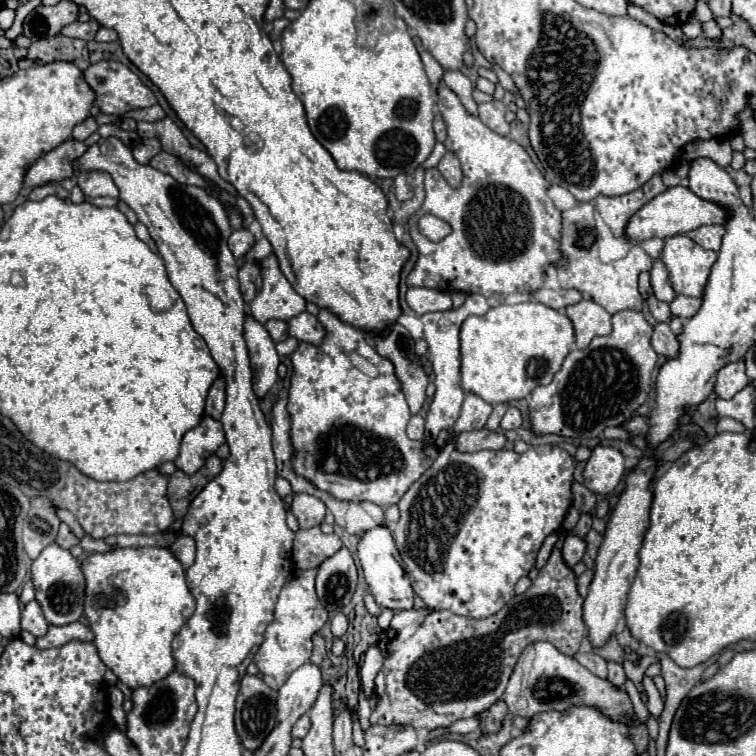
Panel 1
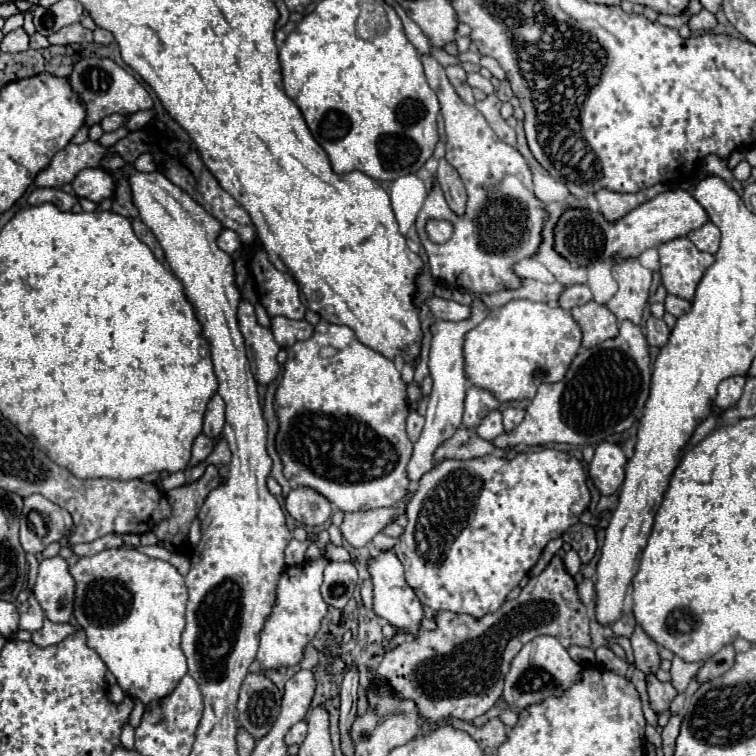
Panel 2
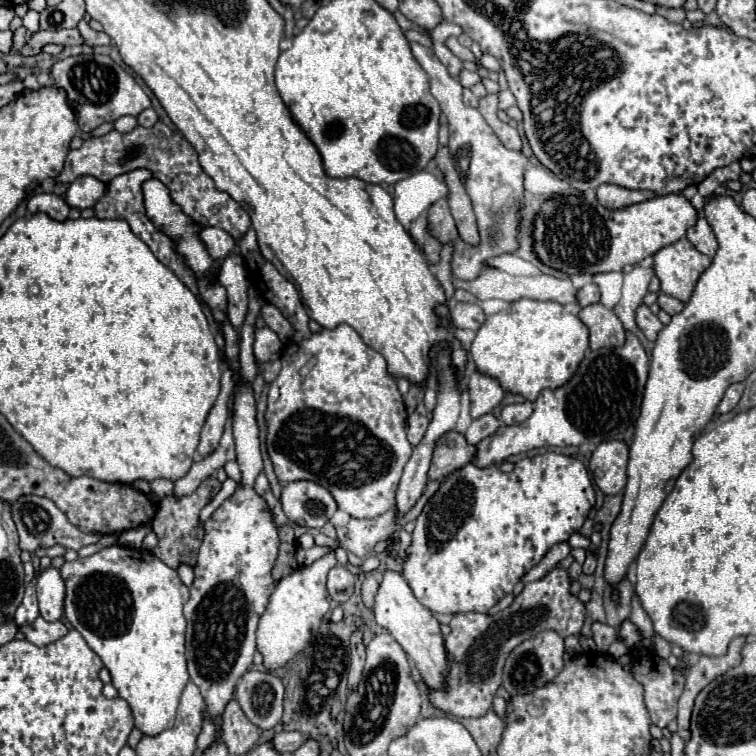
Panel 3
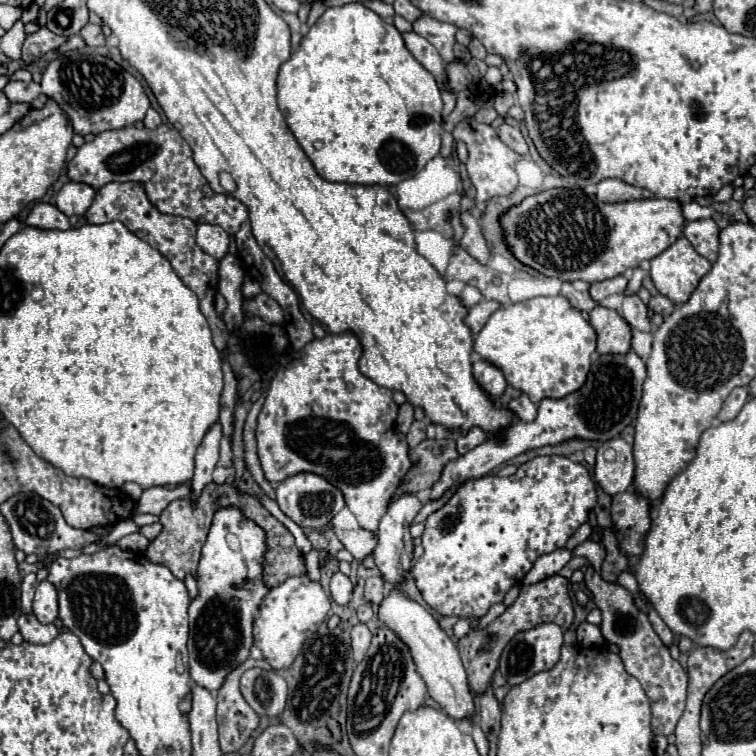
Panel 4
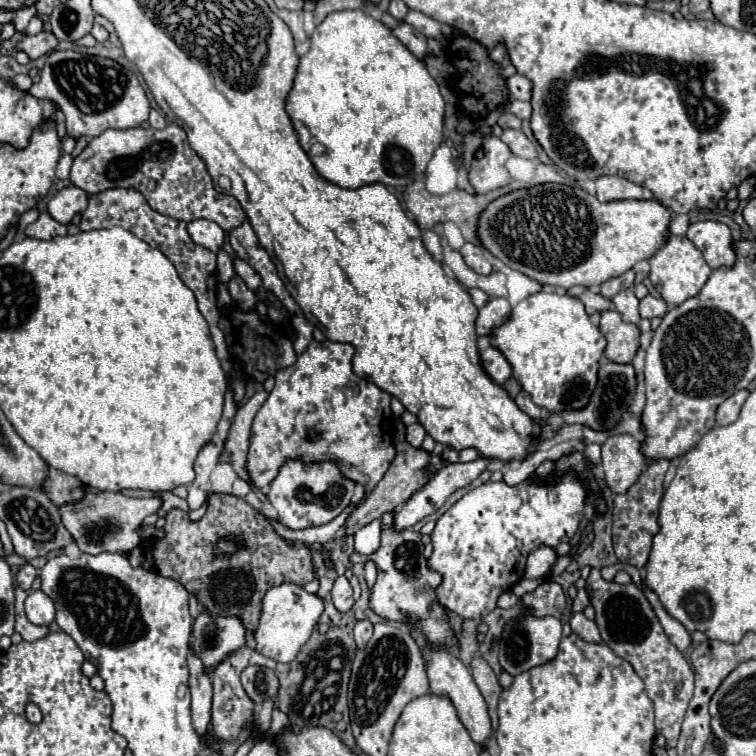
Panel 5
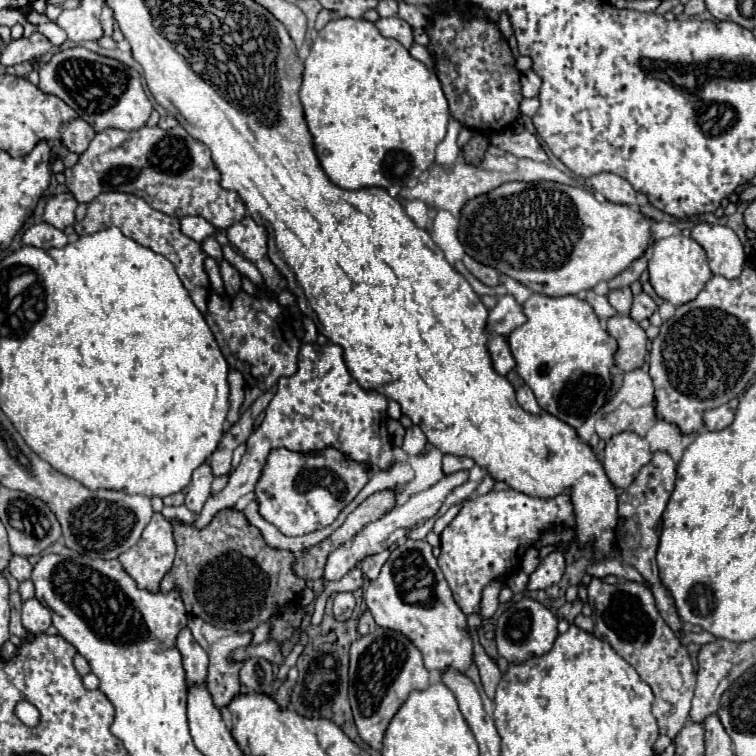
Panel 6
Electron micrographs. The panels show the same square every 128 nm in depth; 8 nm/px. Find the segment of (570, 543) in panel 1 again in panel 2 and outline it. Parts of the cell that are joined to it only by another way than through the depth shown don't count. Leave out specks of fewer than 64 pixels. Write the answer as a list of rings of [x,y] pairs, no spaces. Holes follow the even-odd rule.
[[[570,550],[570,552],[566,554],[566,558],[564,558],[564,566],[566,566],[568,574],[572,574],[572,576],[578,574],[578,570],[580,570],[580,558],[578,558],[578,554],[576,554],[574,550]]]

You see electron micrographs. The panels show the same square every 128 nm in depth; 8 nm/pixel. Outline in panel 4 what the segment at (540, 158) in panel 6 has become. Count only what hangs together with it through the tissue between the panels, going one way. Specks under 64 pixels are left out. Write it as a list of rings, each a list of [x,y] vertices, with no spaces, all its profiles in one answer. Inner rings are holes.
[[[502,124],[502,126],[498,128],[498,136],[500,136],[500,140],[502,140],[508,148],[512,148],[514,152],[518,152],[518,154],[522,154],[522,156],[528,154],[528,144],[526,144],[526,140],[524,140],[524,136],[522,136],[522,132],[520,132],[518,128],[508,126],[508,124]]]

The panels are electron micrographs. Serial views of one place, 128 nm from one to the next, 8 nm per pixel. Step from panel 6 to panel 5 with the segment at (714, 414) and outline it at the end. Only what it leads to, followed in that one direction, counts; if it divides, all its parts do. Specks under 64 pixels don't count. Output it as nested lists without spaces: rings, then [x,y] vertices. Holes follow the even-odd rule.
[[[740,390],[740,392],[732,394],[728,400],[724,400],[724,402],[718,406],[718,410],[716,410],[716,424],[718,424],[718,426],[728,426],[728,424],[732,424],[732,422],[738,418],[740,408],[742,408],[742,404],[744,404],[746,398],[748,398],[748,390]]]

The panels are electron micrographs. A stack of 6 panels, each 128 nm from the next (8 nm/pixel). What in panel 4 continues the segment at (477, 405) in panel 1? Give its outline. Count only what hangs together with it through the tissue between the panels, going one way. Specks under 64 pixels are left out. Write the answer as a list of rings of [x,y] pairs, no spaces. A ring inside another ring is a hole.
[[[486,360],[474,362],[474,378],[488,392],[488,396],[492,400],[498,400],[506,388],[506,378],[504,378],[502,370]]]

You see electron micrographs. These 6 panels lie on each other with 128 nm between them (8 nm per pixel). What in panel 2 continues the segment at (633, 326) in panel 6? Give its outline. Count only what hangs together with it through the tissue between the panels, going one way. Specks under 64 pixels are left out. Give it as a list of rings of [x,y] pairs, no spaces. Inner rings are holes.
[[[588,302],[584,306],[576,306],[572,308],[572,316],[578,322],[578,326],[582,328],[582,346],[584,348],[594,348],[598,344],[602,344],[604,340],[616,338],[620,324],[616,320],[616,316],[602,304],[598,302]]]

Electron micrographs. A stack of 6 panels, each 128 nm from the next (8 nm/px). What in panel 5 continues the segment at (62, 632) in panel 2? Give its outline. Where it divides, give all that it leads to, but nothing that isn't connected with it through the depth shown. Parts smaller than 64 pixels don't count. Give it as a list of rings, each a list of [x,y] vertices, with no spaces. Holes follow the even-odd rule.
[[[16,588],[16,626],[14,630],[26,640],[26,642],[34,642],[40,640],[48,634],[48,626],[34,626],[28,622],[26,614],[24,614],[24,600],[26,600],[28,592],[24,588]]]

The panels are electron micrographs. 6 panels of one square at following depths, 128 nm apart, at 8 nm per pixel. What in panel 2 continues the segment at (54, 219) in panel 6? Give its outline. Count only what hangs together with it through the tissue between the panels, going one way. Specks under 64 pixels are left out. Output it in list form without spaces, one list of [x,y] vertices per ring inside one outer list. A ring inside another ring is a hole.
[[[86,168],[74,178],[72,190],[78,198],[102,202],[114,194],[114,178],[102,168]]]

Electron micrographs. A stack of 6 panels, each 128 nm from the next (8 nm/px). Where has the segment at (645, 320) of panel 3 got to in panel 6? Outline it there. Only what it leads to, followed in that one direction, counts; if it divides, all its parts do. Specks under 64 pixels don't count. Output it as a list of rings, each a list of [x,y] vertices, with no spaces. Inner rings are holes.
[[[618,288],[608,292],[608,302],[618,310],[618,314],[628,314],[628,308],[632,304],[632,292],[630,288]]]

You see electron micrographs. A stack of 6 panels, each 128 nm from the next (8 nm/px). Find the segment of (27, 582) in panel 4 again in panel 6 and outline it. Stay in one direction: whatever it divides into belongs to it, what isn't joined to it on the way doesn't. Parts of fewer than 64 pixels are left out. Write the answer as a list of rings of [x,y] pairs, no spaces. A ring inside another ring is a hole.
[[[12,554],[10,564],[8,564],[8,570],[10,570],[10,574],[12,574],[18,582],[24,582],[24,580],[28,580],[28,578],[30,578],[32,566],[30,566],[30,562],[28,562],[26,558]]]

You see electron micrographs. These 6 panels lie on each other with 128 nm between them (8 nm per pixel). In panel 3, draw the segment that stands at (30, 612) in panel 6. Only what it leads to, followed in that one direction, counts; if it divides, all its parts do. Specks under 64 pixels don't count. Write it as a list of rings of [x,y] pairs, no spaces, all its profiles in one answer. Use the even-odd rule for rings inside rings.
[[[50,566],[38,576],[36,592],[38,592],[40,616],[48,622],[60,620],[64,608],[64,580],[60,578],[60,572],[56,568]]]

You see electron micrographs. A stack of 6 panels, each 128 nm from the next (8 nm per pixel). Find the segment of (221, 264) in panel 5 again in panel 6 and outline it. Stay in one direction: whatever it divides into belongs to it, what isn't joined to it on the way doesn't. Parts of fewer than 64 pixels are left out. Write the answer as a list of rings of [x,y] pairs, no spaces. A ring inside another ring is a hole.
[[[212,236],[204,238],[204,240],[200,242],[200,248],[202,248],[202,252],[206,252],[208,256],[212,256],[216,262],[222,260],[222,248],[220,248],[220,244],[216,242],[216,238],[212,238]]]

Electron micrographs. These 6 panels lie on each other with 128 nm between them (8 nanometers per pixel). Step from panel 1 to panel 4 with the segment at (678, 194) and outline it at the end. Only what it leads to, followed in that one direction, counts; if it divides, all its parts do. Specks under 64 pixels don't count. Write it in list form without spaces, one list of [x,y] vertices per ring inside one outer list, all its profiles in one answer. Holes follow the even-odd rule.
[[[552,188],[524,198],[520,204],[500,214],[500,226],[504,242],[512,256],[524,266],[534,268],[544,276],[558,278],[562,282],[584,280],[588,284],[624,274],[628,268],[638,268],[642,260],[652,260],[664,252],[682,234],[684,216],[682,206],[676,200],[628,200],[616,204],[598,202],[594,196],[584,194],[580,188]]]

